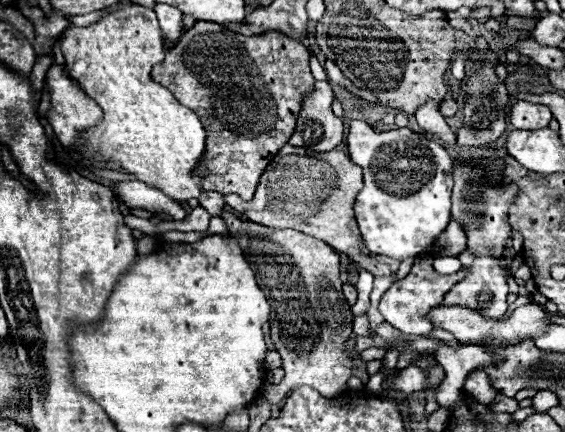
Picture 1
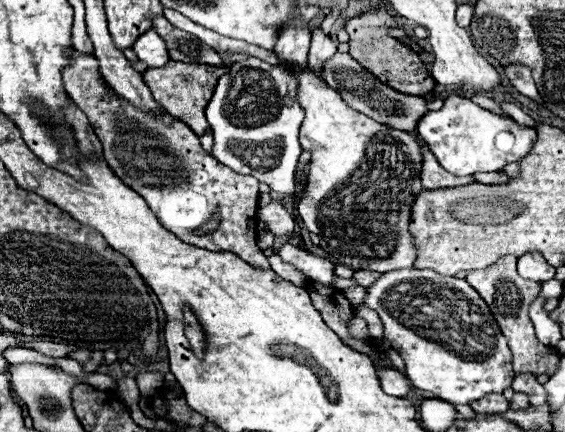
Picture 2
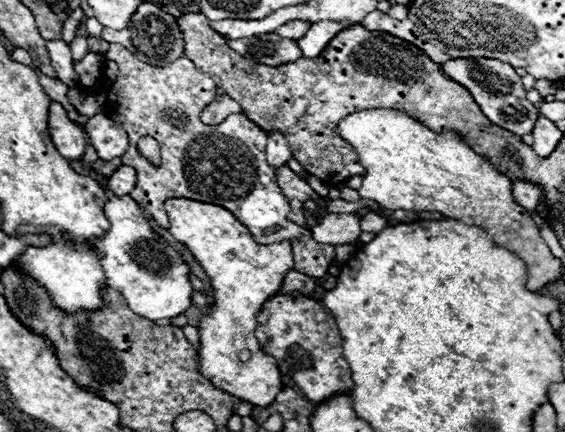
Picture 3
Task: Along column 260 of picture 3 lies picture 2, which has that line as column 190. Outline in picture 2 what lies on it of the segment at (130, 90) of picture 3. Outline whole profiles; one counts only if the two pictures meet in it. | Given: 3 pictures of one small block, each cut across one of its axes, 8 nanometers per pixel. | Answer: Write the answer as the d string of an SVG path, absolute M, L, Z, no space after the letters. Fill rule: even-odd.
M74 50L70 54L70 66L62 70L62 78L68 96L88 116L90 126L100 138L104 158L110 162L114 174L148 202L150 210L166 230L198 248L226 250L254 268L271 268L256 244L258 180L236 174L216 158L208 156L202 150L198 136L194 136L194 132L174 116L166 114L162 120L152 120L152 116L114 94L98 72L98 60L94 56ZM216 210L220 210L218 230L206 236L192 234L208 222Z

